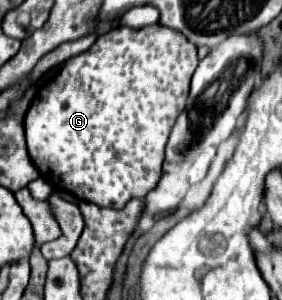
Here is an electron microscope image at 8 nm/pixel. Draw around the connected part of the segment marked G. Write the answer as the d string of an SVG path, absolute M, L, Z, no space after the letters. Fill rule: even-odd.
M162 24L144 26L140 30L118 26L100 34L90 50L68 58L64 68L42 84L24 116L28 154L40 176L78 200L108 208L122 208L130 198L146 196L160 176L164 146L174 116L178 116L186 104L190 76L196 66L198 56L194 44Z

